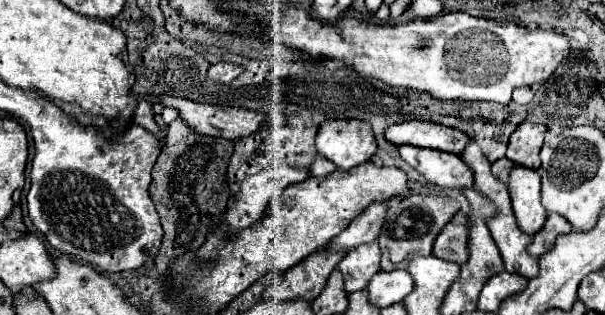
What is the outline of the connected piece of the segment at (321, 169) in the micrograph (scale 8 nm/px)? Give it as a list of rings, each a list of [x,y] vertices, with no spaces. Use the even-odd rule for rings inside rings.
[[[318,157],[312,165],[310,165],[310,175],[328,175],[336,169],[336,165],[324,157]]]

